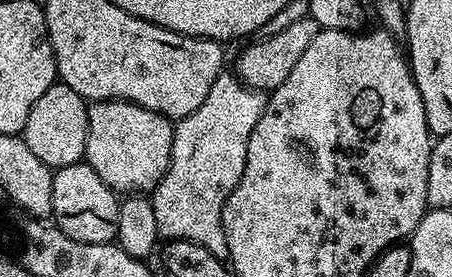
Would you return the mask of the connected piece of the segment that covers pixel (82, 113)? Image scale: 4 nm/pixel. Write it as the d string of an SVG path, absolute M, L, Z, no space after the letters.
M59 82L50 86L30 110L22 133L26 144L35 157L40 158L50 169L79 164L84 160L86 134L88 133L88 104L70 86Z

